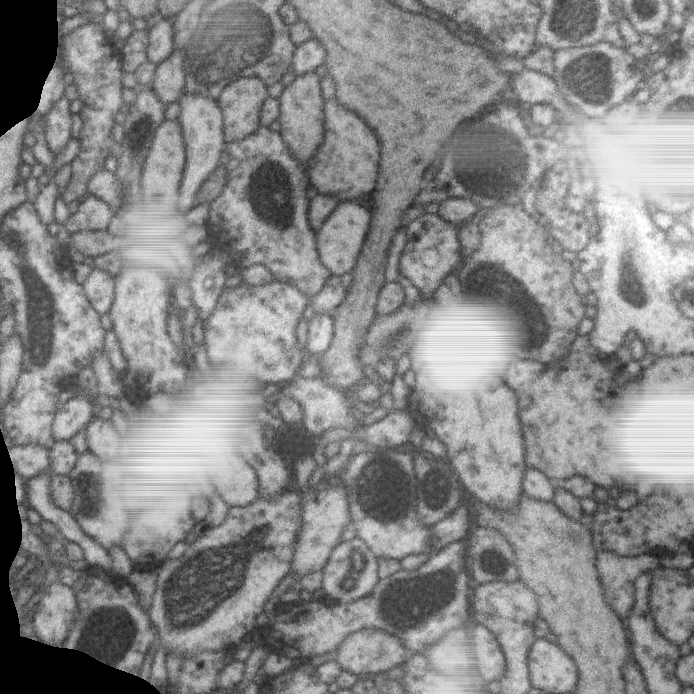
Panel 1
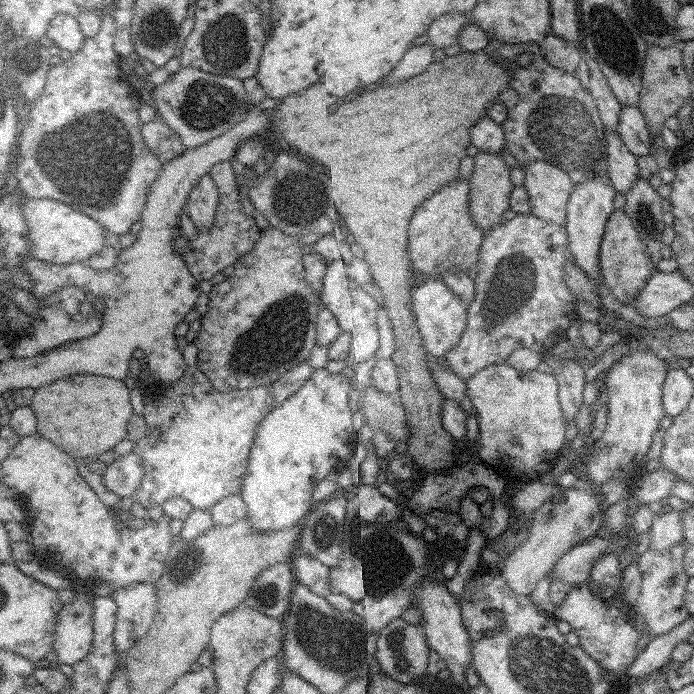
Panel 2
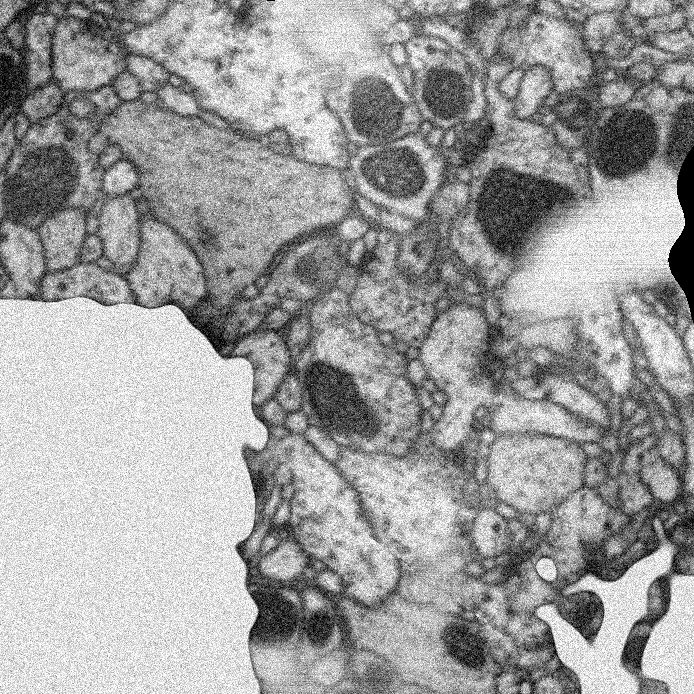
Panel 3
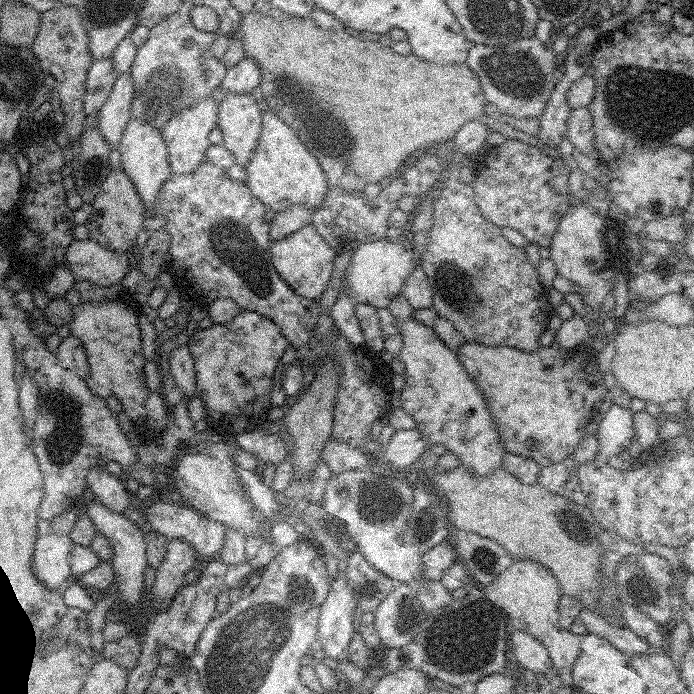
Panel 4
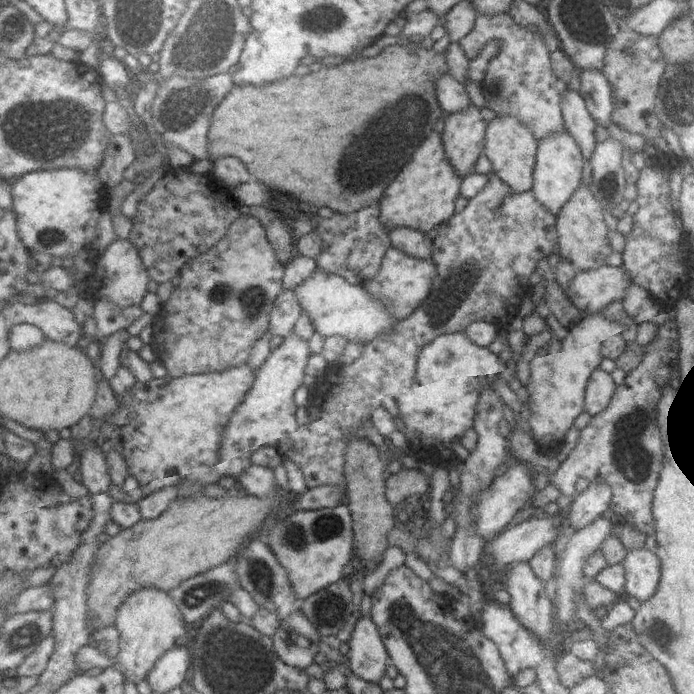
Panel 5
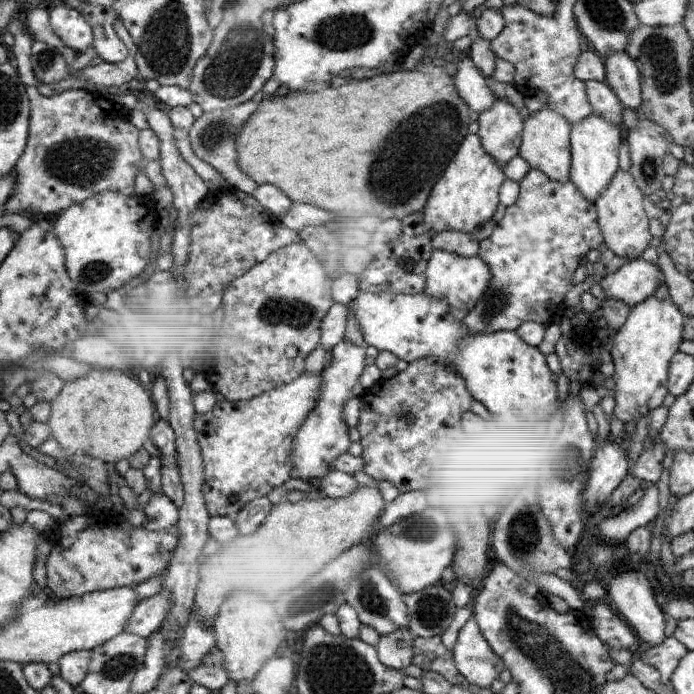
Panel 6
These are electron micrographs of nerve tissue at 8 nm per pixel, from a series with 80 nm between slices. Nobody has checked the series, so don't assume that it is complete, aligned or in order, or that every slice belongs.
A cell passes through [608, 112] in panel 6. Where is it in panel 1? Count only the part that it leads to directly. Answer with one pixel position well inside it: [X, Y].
[170, 81]

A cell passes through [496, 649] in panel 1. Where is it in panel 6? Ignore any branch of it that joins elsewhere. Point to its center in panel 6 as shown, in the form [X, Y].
[273, 681]

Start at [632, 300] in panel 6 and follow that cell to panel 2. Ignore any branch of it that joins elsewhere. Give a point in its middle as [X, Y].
[663, 291]

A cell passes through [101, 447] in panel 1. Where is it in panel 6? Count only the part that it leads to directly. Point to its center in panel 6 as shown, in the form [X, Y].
[687, 472]

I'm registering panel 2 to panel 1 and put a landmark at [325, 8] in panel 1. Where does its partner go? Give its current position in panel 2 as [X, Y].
[474, 91]

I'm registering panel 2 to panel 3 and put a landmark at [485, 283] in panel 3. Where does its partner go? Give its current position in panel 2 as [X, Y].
[127, 221]

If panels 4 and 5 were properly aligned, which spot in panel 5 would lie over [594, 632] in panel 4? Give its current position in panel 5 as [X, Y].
[79, 670]

